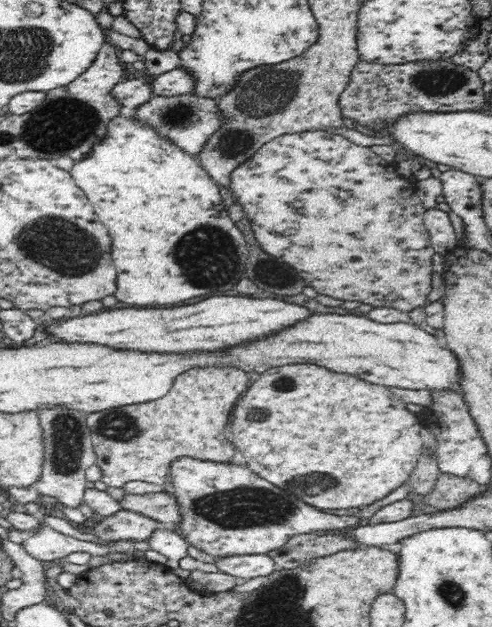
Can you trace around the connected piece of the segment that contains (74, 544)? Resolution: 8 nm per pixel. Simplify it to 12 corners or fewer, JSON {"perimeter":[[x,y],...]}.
{"perimeter":[[39,527],[22,548],[49,563],[83,551],[107,553],[150,550],[146,541],[116,541],[112,546],[82,541],[51,528]]}

